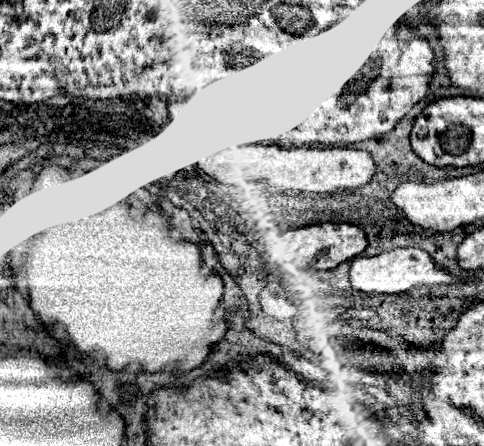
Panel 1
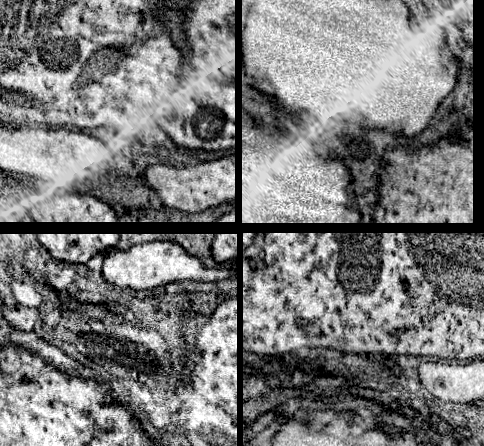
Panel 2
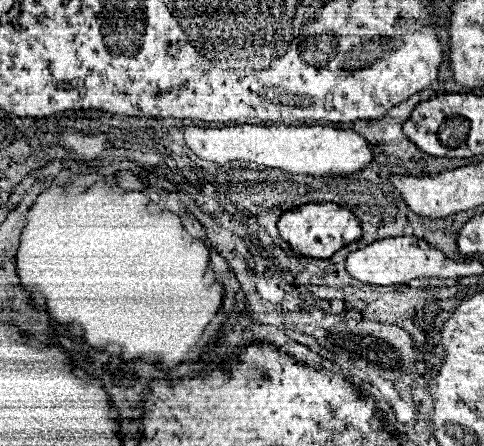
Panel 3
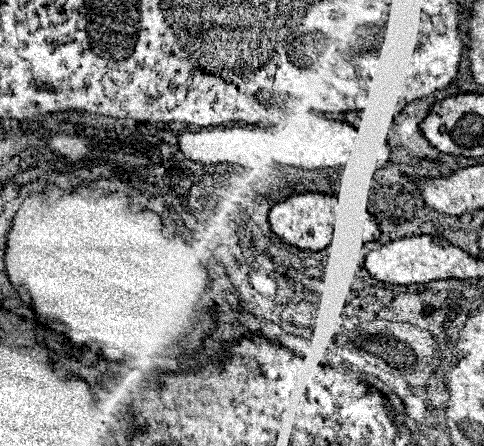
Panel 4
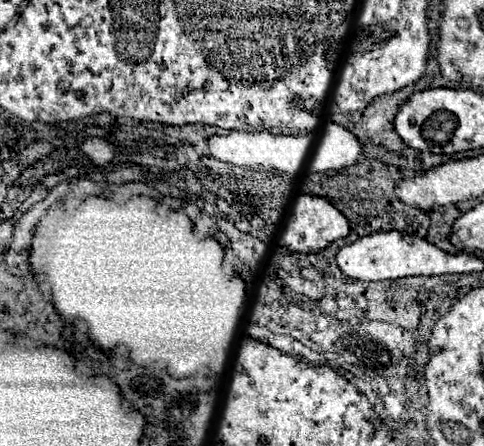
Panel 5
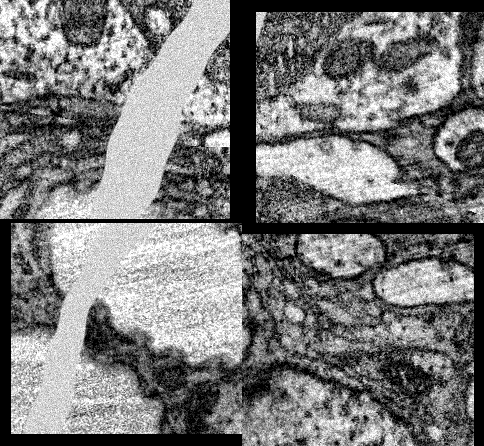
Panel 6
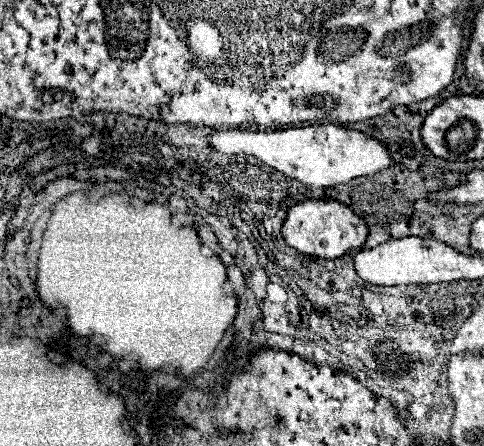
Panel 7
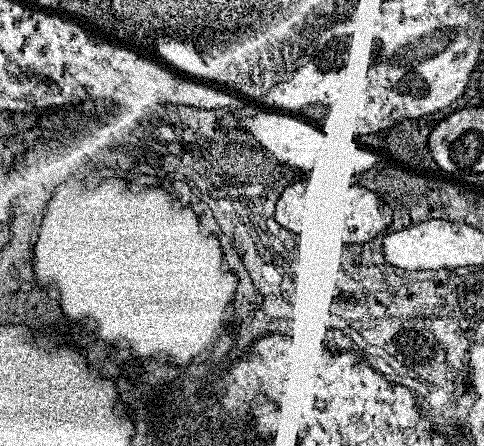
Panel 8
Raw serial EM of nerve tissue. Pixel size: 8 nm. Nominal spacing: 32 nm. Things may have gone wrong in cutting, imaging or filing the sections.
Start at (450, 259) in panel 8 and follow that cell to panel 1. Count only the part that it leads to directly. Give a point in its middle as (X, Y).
(396, 271)

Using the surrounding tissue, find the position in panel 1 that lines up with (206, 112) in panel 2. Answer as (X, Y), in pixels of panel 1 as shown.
(455, 128)

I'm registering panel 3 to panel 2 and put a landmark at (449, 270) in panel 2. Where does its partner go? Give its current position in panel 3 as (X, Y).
(213, 32)

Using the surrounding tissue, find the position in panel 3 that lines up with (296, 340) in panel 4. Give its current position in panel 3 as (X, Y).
(300, 347)

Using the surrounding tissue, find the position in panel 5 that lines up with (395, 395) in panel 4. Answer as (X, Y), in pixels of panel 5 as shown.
(370, 392)

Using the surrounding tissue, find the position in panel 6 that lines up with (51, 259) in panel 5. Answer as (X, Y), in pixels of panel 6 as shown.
(51, 241)

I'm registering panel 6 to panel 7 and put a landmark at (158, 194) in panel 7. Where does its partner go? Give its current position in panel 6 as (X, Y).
(186, 203)

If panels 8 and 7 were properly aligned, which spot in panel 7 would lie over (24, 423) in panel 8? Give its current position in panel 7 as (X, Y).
(31, 433)

